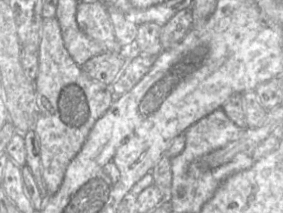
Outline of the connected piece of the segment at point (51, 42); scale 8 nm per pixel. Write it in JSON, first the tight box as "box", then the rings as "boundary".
{"box":[31,17,117,194],"boundary":[[[55,17],[44,19],[40,32],[38,73],[33,80],[38,117],[31,130],[38,142],[41,176],[50,194],[55,193],[69,163],[78,154],[97,120],[112,106],[117,95],[108,85],[91,79],[65,48]]]}

